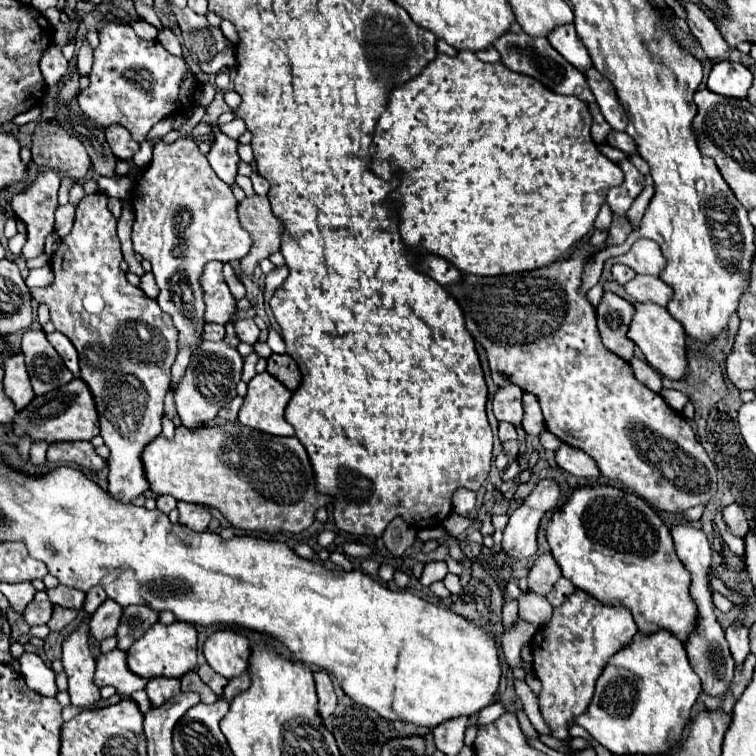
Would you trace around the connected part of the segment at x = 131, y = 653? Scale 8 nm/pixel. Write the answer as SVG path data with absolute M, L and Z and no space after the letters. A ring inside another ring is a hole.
M156 622L128 650L128 666L130 666L130 670L134 674L144 676L144 678L154 678L154 676L180 678L186 672L196 668L196 650L198 650L198 632L196 632L196 628L192 624L174 622L170 626L164 626L164 624Z

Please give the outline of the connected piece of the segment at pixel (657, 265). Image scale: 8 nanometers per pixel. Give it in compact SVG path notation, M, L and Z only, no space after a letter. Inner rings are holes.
M640 238L632 244L632 248L626 254L609 259L604 264L603 271L610 270L615 263L622 263L630 266L636 274L660 276L664 262L666 262L666 258L662 256L658 244L654 244L654 240Z

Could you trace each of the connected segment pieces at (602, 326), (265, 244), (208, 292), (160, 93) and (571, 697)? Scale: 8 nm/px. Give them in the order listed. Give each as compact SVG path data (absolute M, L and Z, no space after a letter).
M604 292L598 314L598 330L606 348L614 350L614 354L618 354L624 360L632 360L636 348L636 344L628 338L632 316L634 316L632 302L620 298L614 292Z
M252 196L238 206L240 224L250 232L252 248L242 262L242 276L250 276L254 266L280 250L282 244L282 220L278 220L270 208L266 196Z
M210 262L202 274L202 290L206 300L206 322L226 324L236 312L236 298L222 278L222 262Z
M106 22L100 30L100 46L94 50L90 86L80 90L80 110L96 124L108 128L120 124L128 128L136 142L144 142L150 128L164 116L180 110L180 82L188 66L184 58L172 56L158 40L142 40L130 24Z
M576 590L554 610L550 624L538 628L530 648L534 654L534 672L542 682L540 712L554 738L568 738L572 722L590 706L594 684L602 674L602 668L606 668L610 656L628 646L636 634L638 630L628 608L606 606L582 590Z

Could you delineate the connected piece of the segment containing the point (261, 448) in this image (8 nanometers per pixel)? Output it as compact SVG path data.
M242 424L204 426L200 430L188 430L180 426L176 428L176 436L172 440L158 436L154 444L148 444L144 452L144 466L154 494L160 496L170 494L176 500L214 506L226 516L226 520L234 528L242 530L268 534L274 532L298 534L314 524L318 508L326 508L334 502L332 496L318 492L312 464L308 460L306 448L300 444L298 438L278 438L246 428Z

